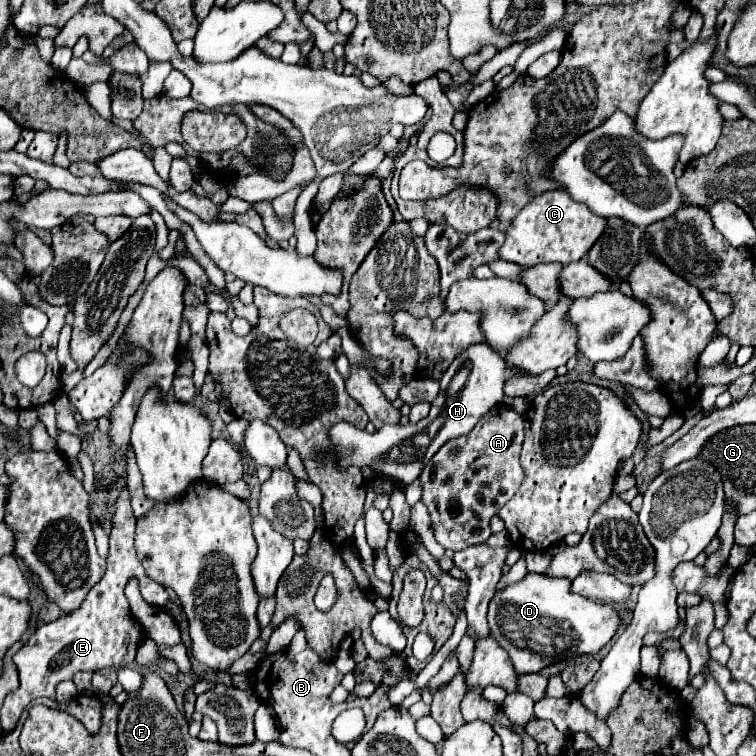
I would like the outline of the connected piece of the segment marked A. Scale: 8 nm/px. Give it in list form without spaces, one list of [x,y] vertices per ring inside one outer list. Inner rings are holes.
[[[500,403],[492,407],[476,427],[456,439],[444,443],[438,453],[424,465],[420,473],[422,501],[428,507],[434,539],[452,551],[462,551],[472,545],[486,543],[492,535],[490,519],[518,491],[520,449],[524,439],[524,417]]]

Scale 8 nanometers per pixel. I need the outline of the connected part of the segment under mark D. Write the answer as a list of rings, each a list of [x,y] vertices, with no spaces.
[[[526,573],[524,579],[498,591],[488,607],[492,637],[510,655],[516,673],[538,673],[540,669],[582,655],[598,653],[620,625],[614,607],[588,601],[570,591],[568,577],[548,577],[544,573]]]

